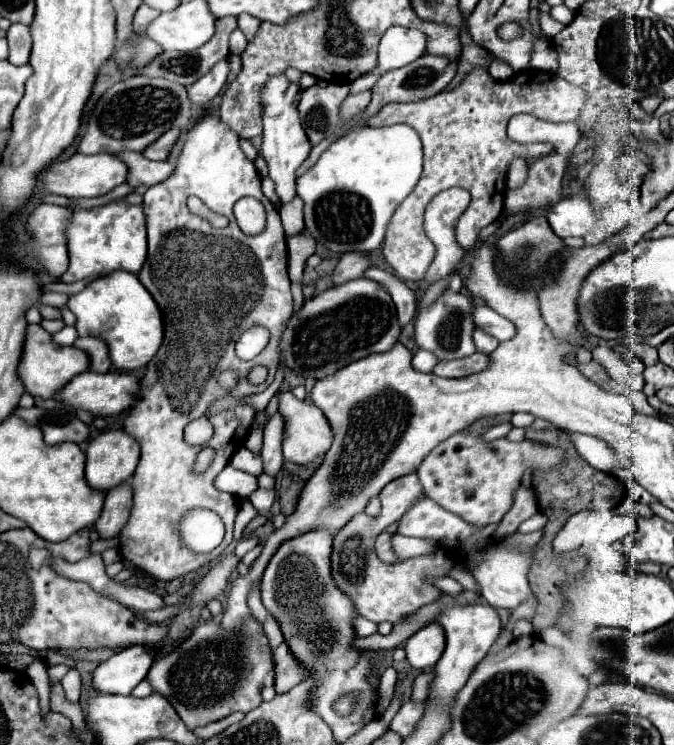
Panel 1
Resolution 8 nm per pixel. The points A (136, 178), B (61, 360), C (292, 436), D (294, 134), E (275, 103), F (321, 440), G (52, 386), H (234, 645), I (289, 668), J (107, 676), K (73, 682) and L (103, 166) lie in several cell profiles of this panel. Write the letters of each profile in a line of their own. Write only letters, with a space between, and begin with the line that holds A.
A
B G
C F
D E
H
I
J
K
L

